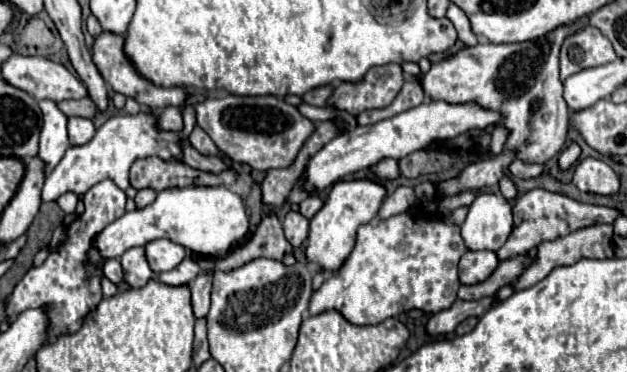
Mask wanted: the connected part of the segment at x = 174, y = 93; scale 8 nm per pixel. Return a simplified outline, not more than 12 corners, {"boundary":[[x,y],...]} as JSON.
{"boundary":[[103,31],[91,57],[115,93],[161,109],[181,105],[183,87],[157,87],[123,53],[123,35]]}

